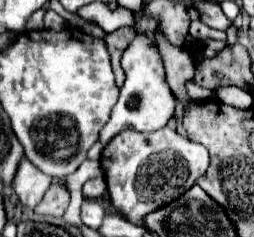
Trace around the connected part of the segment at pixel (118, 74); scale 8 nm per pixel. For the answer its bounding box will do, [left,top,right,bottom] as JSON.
[104,31,133,88]

